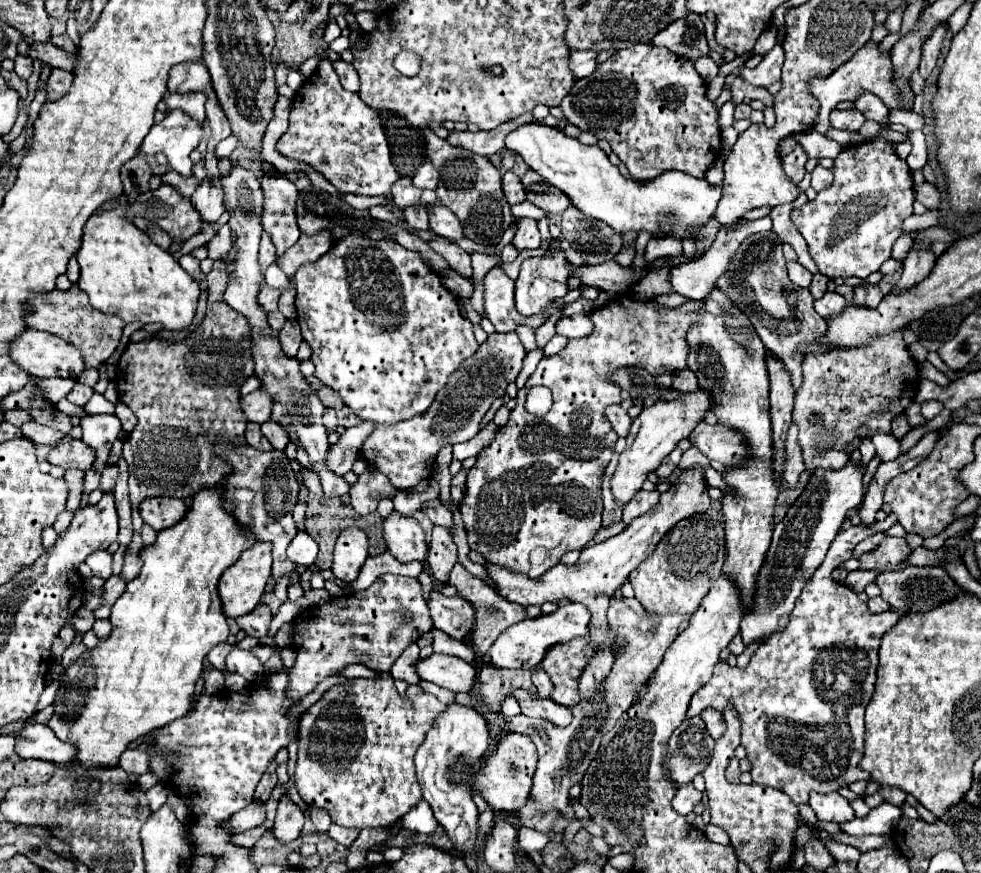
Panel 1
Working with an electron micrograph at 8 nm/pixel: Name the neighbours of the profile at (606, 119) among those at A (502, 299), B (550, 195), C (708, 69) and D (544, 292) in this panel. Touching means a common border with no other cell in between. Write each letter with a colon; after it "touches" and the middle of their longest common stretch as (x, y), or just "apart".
A: apart
B: apart
C: touches (699, 73)
D: apart

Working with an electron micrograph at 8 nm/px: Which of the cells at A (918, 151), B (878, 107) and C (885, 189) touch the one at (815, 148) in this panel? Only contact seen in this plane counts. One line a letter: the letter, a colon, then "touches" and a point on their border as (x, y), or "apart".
A: apart
B: apart
C: touches (839, 152)

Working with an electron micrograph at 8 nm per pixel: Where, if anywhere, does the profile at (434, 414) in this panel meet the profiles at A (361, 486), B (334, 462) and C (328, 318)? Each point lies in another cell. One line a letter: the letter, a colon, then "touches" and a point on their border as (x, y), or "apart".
A: touches (384, 474)
B: touches (365, 439)
C: touches (435, 394)

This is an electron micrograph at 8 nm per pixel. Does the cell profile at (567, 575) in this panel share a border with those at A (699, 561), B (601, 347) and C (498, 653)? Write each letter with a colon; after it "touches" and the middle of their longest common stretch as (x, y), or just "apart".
A: touches (660, 539)
B: touches (522, 574)
C: touches (588, 610)

